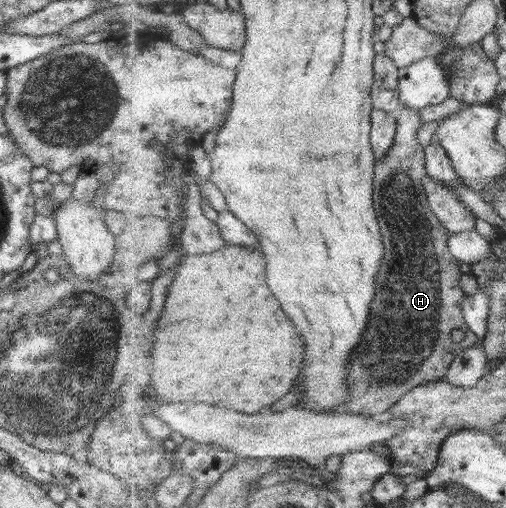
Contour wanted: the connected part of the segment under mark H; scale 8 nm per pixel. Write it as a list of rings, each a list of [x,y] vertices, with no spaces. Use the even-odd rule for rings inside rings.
[[[402,106],[397,116],[397,134],[390,152],[377,161],[374,179],[374,207],[378,222],[381,225],[381,235],[386,248],[384,270],[388,274],[378,276],[378,296],[372,304],[370,326],[364,334],[362,344],[352,351],[349,359],[347,383],[351,397],[349,401],[328,410],[334,414],[363,414],[364,416],[380,415],[390,410],[395,404],[417,385],[444,380],[453,360],[468,348],[475,347],[479,336],[470,330],[466,322],[461,304],[465,299],[460,288],[460,274],[466,272],[464,264],[450,252],[449,236],[452,234],[441,220],[430,209],[429,197],[422,181],[427,175],[425,167],[425,148],[420,144],[418,132],[424,126],[419,115],[420,110]],[[461,330],[465,339],[454,342],[452,332]]]

